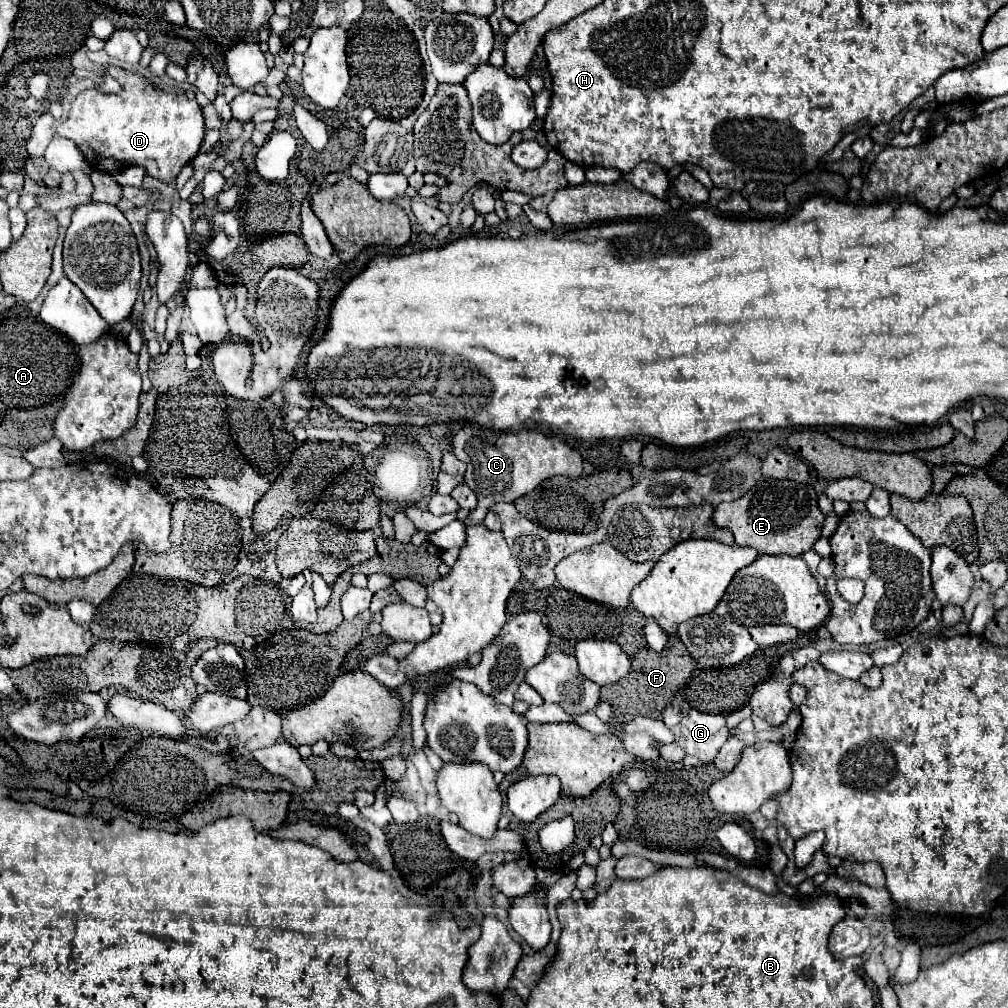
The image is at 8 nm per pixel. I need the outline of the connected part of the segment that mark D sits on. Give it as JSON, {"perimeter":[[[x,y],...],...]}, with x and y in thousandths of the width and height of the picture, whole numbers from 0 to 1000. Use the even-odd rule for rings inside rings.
{"perimeter":[[[118,68],[118,82],[120,82],[120,92],[98,92],[96,88],[82,90],[74,96],[70,102],[66,118],[57,126],[57,132],[64,138],[70,138],[80,152],[84,154],[90,164],[94,164],[96,170],[102,172],[114,172],[120,170],[122,166],[128,164],[140,164],[144,166],[146,174],[160,178],[160,180],[174,180],[178,174],[180,166],[186,164],[191,154],[195,154],[201,134],[203,134],[203,124],[201,124],[201,112],[199,106],[193,98],[186,98],[182,92],[164,92],[160,90],[154,82],[150,82],[144,74],[138,70],[124,70]]]}

